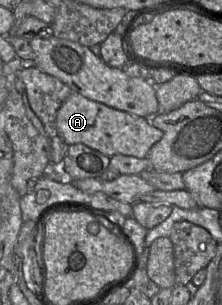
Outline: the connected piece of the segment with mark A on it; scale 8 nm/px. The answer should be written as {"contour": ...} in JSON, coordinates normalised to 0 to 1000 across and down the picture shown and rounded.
{"contour":[[[333,298],[266,354],[248,426],[230,430],[252,433],[306,475],[369,469],[491,515],[550,505],[658,518],[689,475],[734,449],[734,433],[694,416],[676,390],[514,357]]]}

